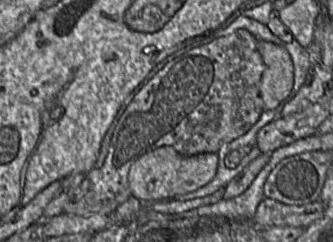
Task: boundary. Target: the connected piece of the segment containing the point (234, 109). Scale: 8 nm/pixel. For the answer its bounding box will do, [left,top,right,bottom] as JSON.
[63,29,264,216]

